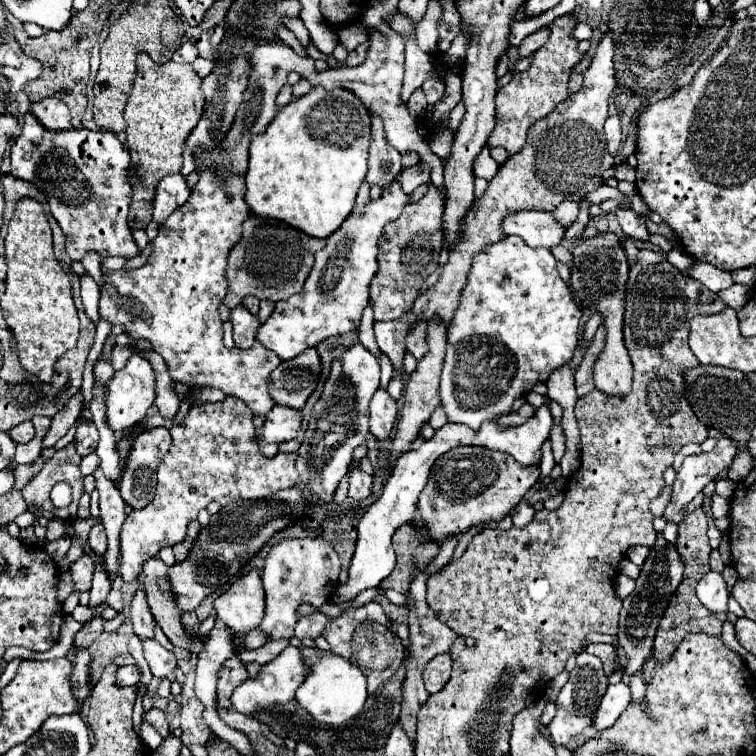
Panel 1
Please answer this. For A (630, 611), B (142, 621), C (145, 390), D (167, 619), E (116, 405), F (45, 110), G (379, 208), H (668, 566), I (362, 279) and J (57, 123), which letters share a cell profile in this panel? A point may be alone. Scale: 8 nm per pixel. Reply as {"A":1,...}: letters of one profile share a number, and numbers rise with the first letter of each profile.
{"A":1,"B":2,"C":3,"D":4,"E":3,"F":5,"G":6,"H":1,"I":6,"J":5}

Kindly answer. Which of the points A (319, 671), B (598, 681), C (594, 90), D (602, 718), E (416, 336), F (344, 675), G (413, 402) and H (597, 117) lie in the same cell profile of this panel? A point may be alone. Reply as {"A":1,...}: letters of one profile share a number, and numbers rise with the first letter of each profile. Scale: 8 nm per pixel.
{"A":1,"B":2,"C":3,"D":4,"E":5,"F":1,"G":6,"H":3}

